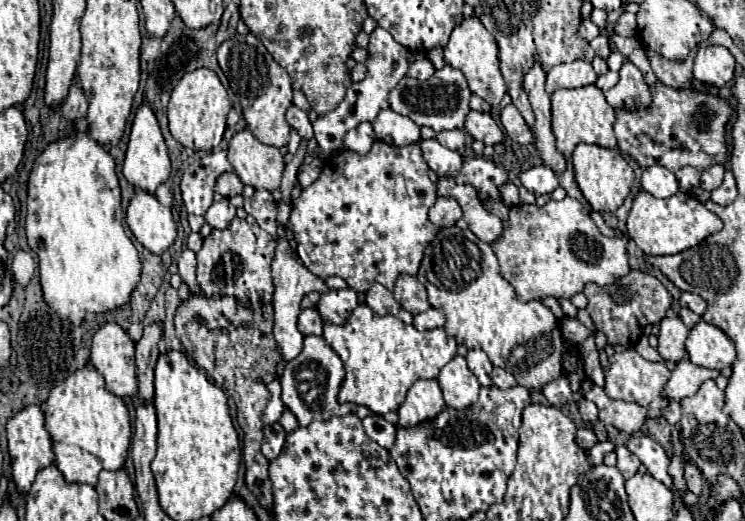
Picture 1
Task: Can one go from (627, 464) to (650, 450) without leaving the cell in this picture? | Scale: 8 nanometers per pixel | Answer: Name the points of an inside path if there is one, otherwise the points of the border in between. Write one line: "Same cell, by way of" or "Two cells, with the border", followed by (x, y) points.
Two cells, with the border (625, 442), (628, 449), (641, 461), (641, 464)

